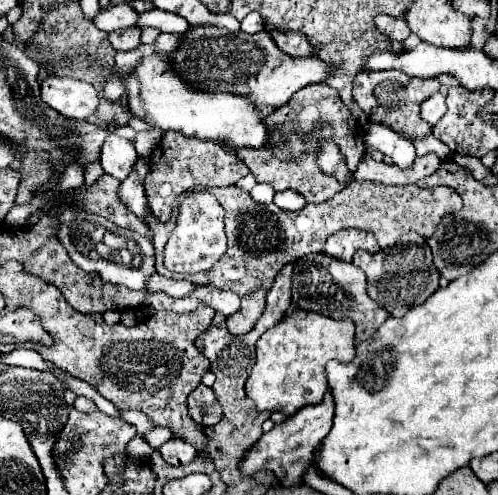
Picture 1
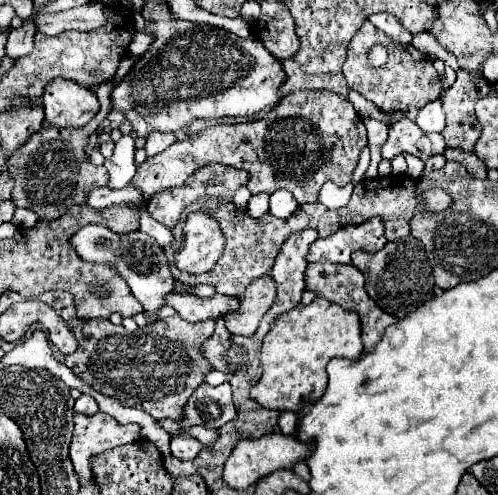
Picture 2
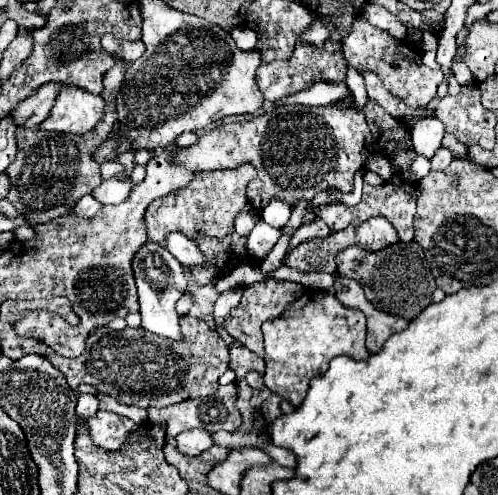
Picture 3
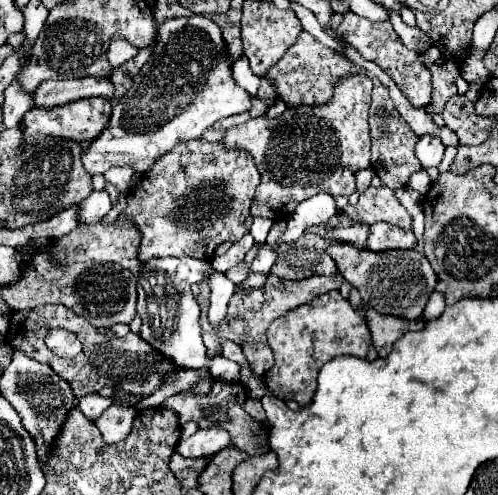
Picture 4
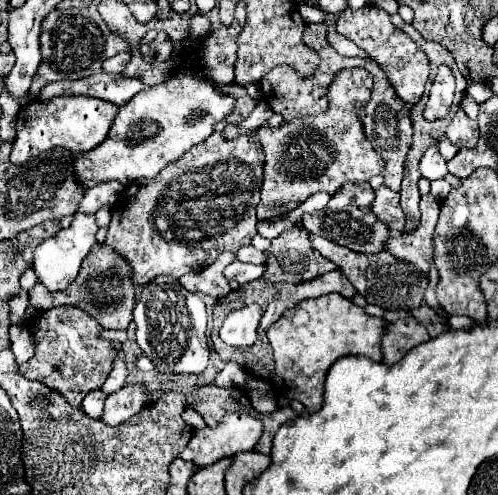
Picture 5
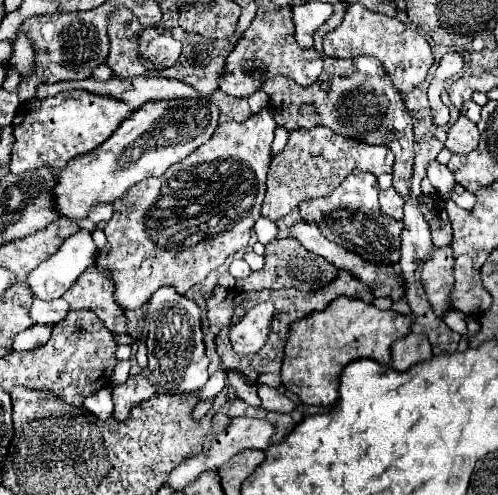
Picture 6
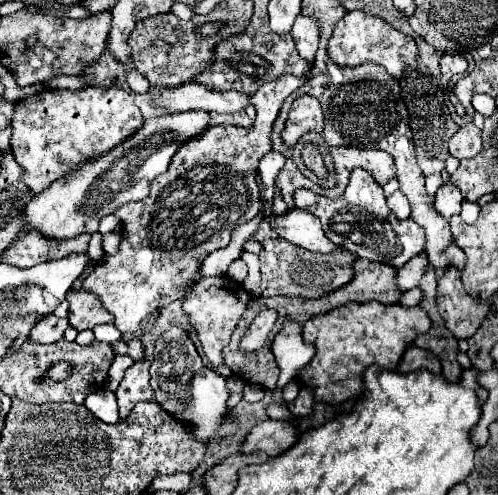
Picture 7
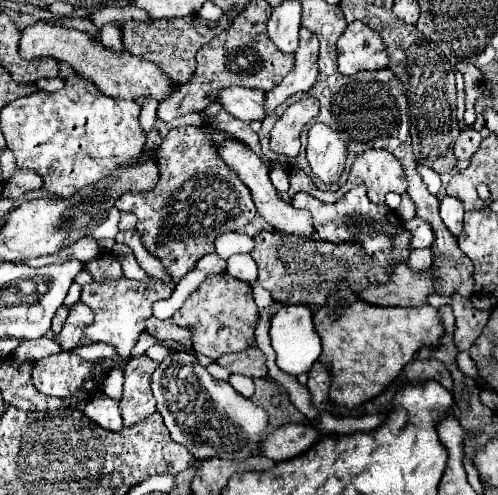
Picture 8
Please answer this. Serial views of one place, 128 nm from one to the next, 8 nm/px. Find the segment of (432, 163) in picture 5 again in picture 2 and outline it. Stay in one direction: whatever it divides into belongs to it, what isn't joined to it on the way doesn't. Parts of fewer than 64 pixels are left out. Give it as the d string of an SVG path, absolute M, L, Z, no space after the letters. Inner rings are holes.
M440 100L428 102L424 108L420 108L420 112L416 116L416 124L426 134L430 134L430 132L442 132L446 120L444 120L444 110L442 110Z

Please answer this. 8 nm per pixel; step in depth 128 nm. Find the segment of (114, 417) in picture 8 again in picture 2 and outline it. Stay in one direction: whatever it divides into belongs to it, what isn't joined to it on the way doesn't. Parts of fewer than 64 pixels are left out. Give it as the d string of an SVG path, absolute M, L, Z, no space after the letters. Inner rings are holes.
M82 394L82 396L76 400L74 410L80 412L80 414L96 414L96 412L98 412L98 404L96 404L96 400L94 400L92 396Z

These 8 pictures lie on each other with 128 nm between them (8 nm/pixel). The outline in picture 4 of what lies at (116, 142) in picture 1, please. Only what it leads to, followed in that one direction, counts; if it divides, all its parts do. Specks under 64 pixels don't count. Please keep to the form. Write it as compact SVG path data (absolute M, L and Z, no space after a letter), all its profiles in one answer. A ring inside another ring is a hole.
M92 192L88 198L82 200L78 210L78 222L92 226L102 220L102 216L112 208L110 198L106 192Z

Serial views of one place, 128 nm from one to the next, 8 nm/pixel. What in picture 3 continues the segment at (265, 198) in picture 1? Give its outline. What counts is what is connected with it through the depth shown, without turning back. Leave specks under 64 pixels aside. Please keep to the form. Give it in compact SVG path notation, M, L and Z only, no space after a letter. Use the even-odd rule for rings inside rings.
M258 220L252 234L248 236L248 250L252 252L252 256L256 256L256 260L264 260L276 246L280 236L282 236L280 229L272 228L262 220Z

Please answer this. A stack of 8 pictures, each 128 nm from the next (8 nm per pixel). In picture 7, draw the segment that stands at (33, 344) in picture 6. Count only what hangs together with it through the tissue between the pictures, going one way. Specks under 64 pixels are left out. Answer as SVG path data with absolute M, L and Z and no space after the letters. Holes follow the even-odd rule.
M46 316L42 318L30 332L30 342L36 344L52 344L64 338L64 330L68 328L68 320L58 316Z

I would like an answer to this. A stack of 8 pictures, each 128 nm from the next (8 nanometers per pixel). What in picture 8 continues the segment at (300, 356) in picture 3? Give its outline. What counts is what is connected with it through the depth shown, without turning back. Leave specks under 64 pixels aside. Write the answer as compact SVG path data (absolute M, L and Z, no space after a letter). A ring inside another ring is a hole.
M354 290L332 294L324 306L316 308L314 324L322 338L320 362L326 364L334 376L330 400L346 408L356 408L382 394L420 348L438 346L444 336L442 318L430 304L418 308L384 308L366 304Z

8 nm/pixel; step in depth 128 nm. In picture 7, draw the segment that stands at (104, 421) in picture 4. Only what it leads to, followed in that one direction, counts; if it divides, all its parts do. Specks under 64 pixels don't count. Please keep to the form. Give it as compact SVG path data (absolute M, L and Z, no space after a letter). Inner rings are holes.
M148 360L136 362L126 370L120 382L116 398L118 398L122 420L128 416L128 412L134 408L136 402L148 402L154 398L154 390L150 388L150 382L148 382L150 380L148 368L150 368Z

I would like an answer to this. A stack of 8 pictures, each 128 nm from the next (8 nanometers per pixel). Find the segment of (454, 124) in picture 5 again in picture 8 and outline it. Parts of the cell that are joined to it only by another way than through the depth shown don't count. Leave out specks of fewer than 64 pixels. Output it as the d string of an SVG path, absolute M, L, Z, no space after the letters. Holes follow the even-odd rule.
M466 128L460 138L456 140L456 146L454 146L454 154L458 160L464 160L464 158L472 158L476 154L476 150L480 148L480 142L482 142L482 136L480 132L472 130L472 128Z

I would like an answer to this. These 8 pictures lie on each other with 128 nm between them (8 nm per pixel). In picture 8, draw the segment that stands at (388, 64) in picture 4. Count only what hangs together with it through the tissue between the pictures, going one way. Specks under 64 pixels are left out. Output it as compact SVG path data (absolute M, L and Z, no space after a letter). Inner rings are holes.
M358 20L348 24L338 40L340 74L352 76L362 70L380 70L386 68L386 64L388 56L378 32Z

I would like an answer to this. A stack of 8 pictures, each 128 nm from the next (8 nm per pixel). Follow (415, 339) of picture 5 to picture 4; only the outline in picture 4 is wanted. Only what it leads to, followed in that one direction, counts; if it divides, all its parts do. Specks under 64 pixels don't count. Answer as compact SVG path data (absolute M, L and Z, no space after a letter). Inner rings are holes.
M364 310L364 316L368 320L368 326L370 326L370 332L372 332L372 342L374 342L380 358L388 356L388 352L392 350L394 342L400 336L404 336L410 330L416 332L416 330L424 328L422 318L420 318L420 324L418 324L418 320L400 320L396 316L378 314L376 310Z

